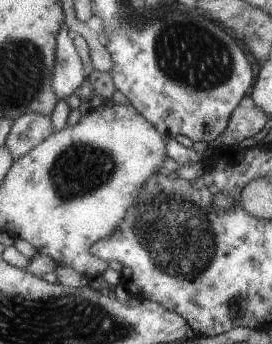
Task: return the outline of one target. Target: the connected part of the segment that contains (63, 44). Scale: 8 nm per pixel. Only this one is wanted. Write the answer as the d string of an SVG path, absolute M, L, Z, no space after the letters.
M62 30L57 36L57 61L52 70L52 87L60 99L72 101L75 90L85 80L83 67L72 34Z

